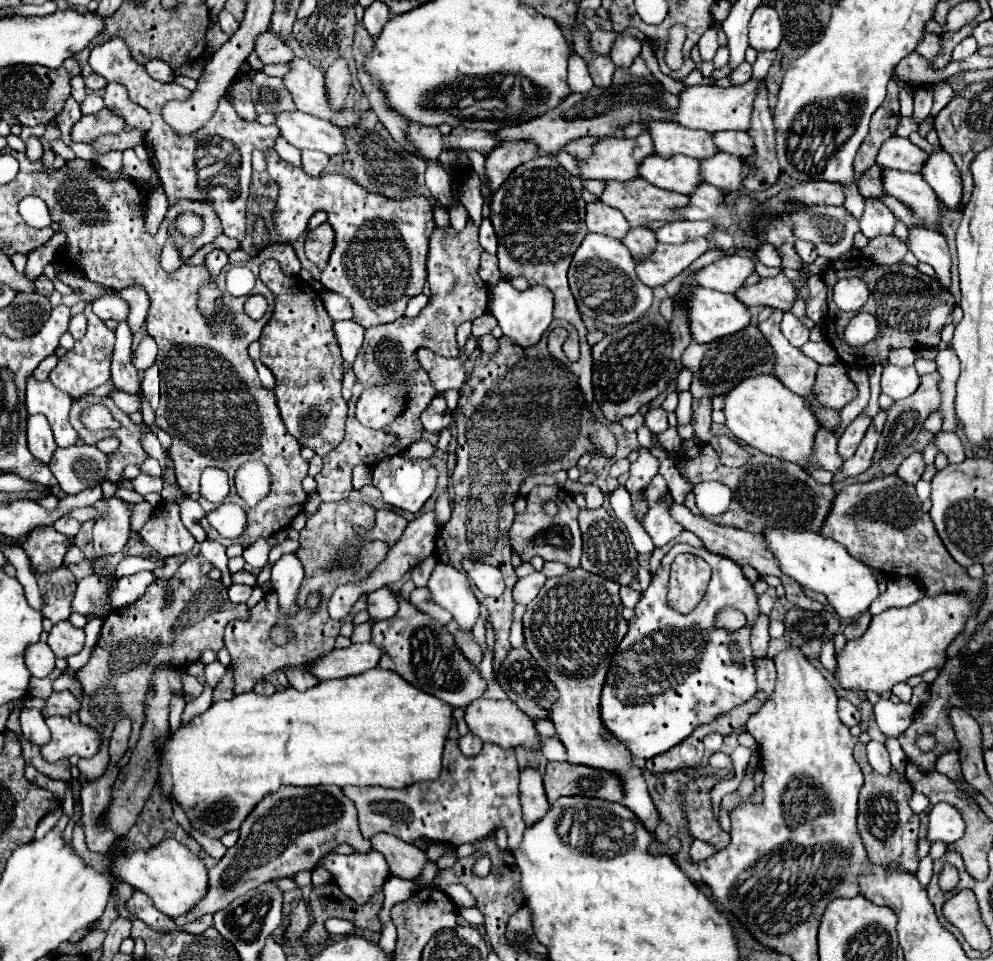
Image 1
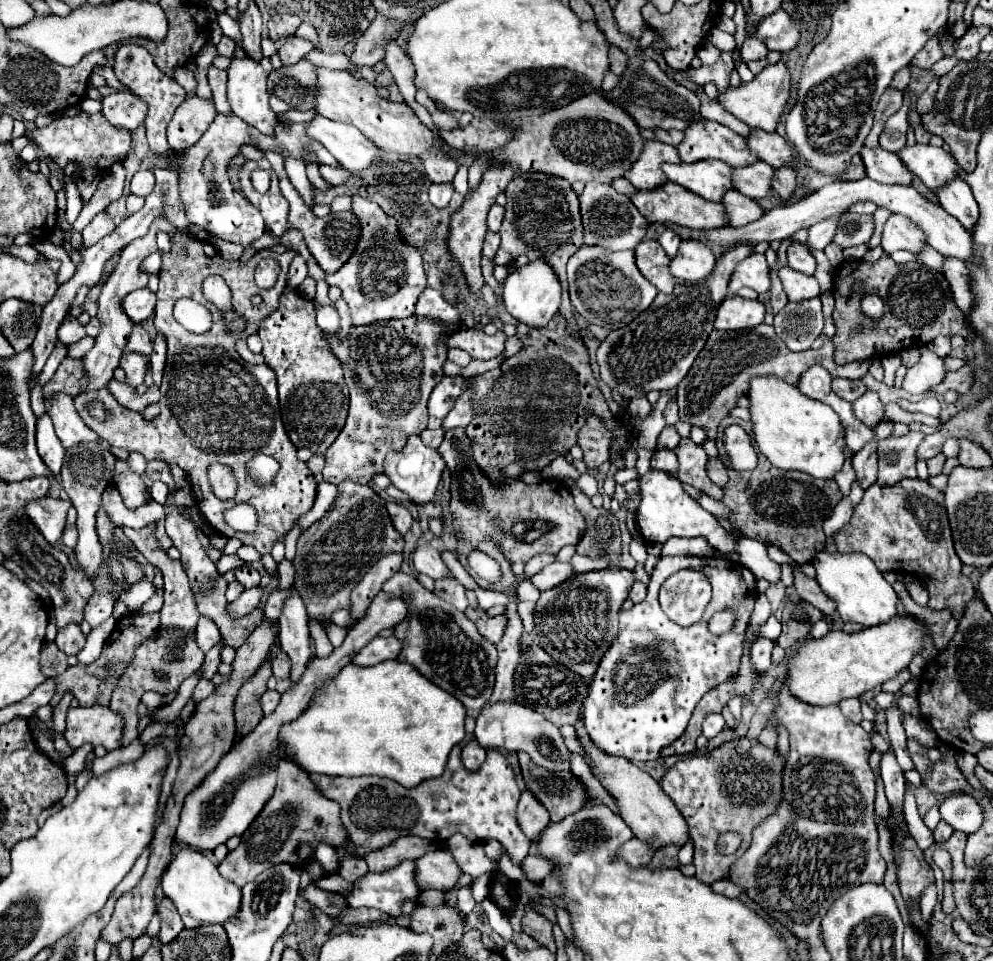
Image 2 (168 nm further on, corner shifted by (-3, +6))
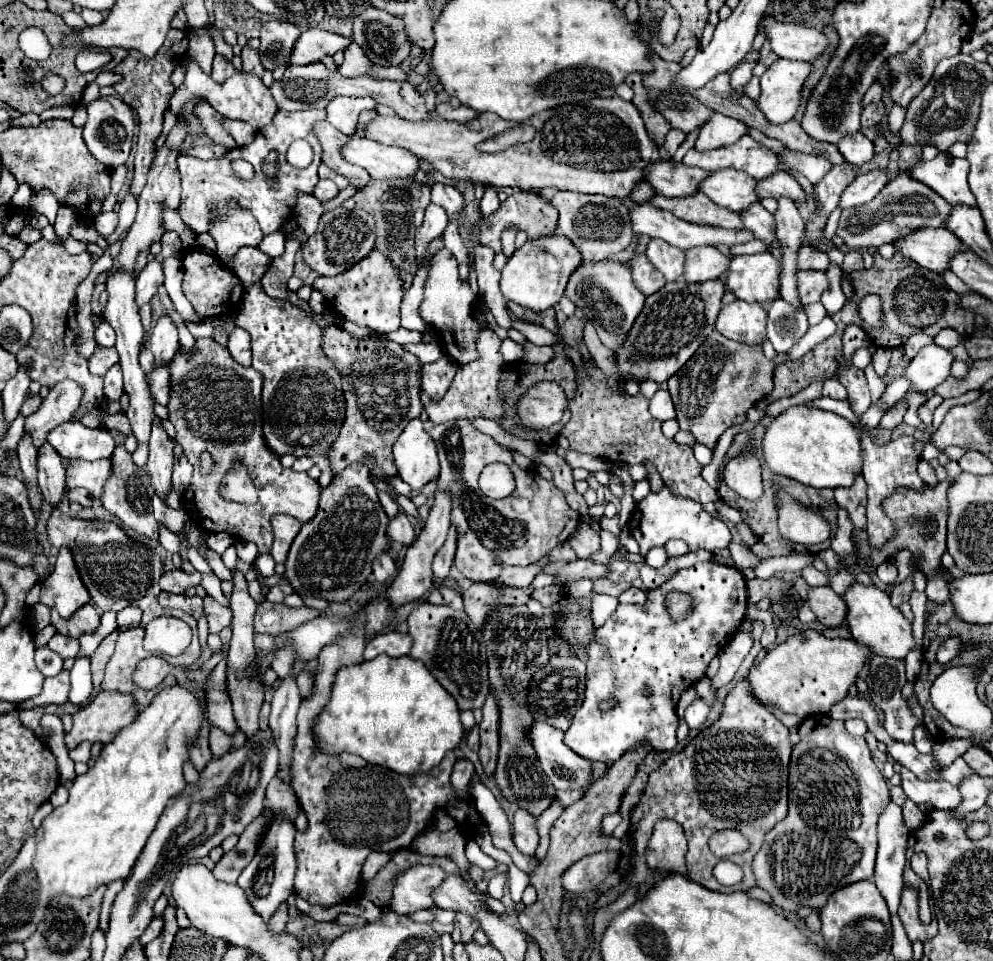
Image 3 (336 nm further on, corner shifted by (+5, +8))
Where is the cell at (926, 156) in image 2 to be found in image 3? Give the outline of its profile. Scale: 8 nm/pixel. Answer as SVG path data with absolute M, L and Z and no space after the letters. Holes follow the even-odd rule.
M939 152L933 160L919 158L909 170L911 178L931 186L949 204L975 206L975 198L967 186L969 162L951 156L949 152Z

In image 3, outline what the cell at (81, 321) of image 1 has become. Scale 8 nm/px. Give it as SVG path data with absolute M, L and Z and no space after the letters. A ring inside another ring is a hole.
M99 322L95 326L95 342L99 346L113 346L115 344L115 330L107 322Z

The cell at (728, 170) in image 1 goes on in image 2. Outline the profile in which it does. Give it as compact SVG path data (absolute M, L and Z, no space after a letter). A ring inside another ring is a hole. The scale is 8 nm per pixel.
M755 162L755 166L745 166L745 168L735 168L733 170L733 182L735 190L741 194L761 200L771 194L771 178L775 174L775 168L769 166L767 162Z

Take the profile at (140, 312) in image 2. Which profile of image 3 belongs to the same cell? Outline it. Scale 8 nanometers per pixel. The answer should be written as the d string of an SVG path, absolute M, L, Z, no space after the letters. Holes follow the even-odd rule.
M151 260L143 272L139 272L135 280L135 302L137 306L143 306L151 302L151 298L157 294L157 288L163 284L163 270L157 260Z

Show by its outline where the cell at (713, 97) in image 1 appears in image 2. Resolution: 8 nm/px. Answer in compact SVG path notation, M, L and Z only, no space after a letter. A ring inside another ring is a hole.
M777 62L775 66L767 66L761 74L755 76L753 82L741 84L739 88L729 88L725 94L717 96L717 100L723 104L727 112L735 114L751 128L761 128L765 132L775 132L777 122L781 120L789 98L791 98L791 72L783 62Z

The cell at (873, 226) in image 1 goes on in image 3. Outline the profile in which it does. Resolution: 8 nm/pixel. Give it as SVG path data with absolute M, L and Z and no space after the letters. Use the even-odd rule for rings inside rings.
M919 228L909 236L893 240L897 252L933 272L949 268L949 256L959 248L959 238L947 228Z

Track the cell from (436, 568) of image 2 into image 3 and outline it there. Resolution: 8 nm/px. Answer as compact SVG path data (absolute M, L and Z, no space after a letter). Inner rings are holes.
M403 512L389 522L387 534L389 534L391 540L401 542L401 544L405 544L405 546L411 546L411 544L415 542L415 538L417 538L417 536L415 536L415 530L413 530L413 526L411 526L411 522L409 522L409 518L407 518Z

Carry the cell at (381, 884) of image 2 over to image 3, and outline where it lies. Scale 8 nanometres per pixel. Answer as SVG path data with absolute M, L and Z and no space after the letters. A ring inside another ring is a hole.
M415 866L399 872L393 880L393 896L389 908L397 914L431 908L435 902L431 890L443 882L445 872L439 866Z

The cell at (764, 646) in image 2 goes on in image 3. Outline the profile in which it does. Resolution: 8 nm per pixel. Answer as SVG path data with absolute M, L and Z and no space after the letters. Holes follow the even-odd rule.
M743 676L735 688L725 698L725 710L721 718L707 730L703 730L691 744L681 752L671 754L657 770L649 774L649 784L641 796L639 806L631 814L631 840L637 850L635 876L631 876L631 886L639 886L639 896L643 896L653 884L649 868L643 860L647 840L651 836L655 822L659 818L671 818L679 822L685 830L689 850L687 850L687 878L693 882L719 892L739 892L755 886L755 876L751 872L751 860L761 848L763 836L779 820L787 816L787 766L791 756L789 730L783 726L751 692L747 676ZM723 828L735 828L749 840L749 850L735 854L731 860L743 868L745 876L741 884L723 886L715 880L713 868L719 858L707 846L713 832Z

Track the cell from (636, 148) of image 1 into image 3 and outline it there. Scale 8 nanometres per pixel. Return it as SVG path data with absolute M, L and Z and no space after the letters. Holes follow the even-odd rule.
M661 158L655 164L647 166L645 182L655 190L655 194L661 196L689 196L697 192L697 184L705 176L707 172L699 168L685 166L683 162L673 162L671 158Z

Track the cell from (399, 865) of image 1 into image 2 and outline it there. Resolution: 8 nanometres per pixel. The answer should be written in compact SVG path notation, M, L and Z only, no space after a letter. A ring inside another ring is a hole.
M435 850L417 860L417 884L421 890L451 892L461 874L463 872L449 850Z

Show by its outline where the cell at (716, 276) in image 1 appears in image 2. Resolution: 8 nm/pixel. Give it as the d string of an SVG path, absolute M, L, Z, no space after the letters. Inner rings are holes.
M751 254L739 262L731 276L729 292L735 294L739 288L753 288L757 294L765 294L771 290L769 264L763 254Z

